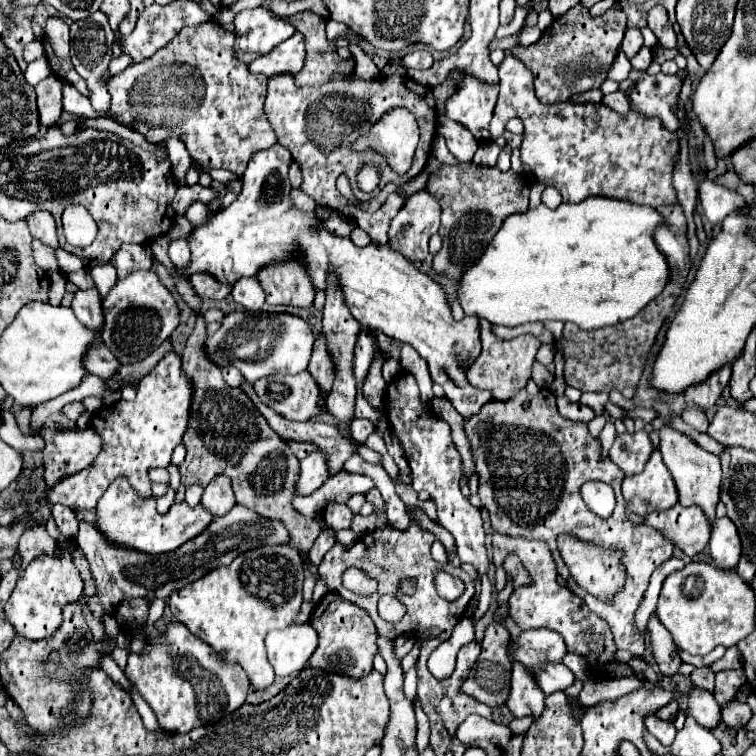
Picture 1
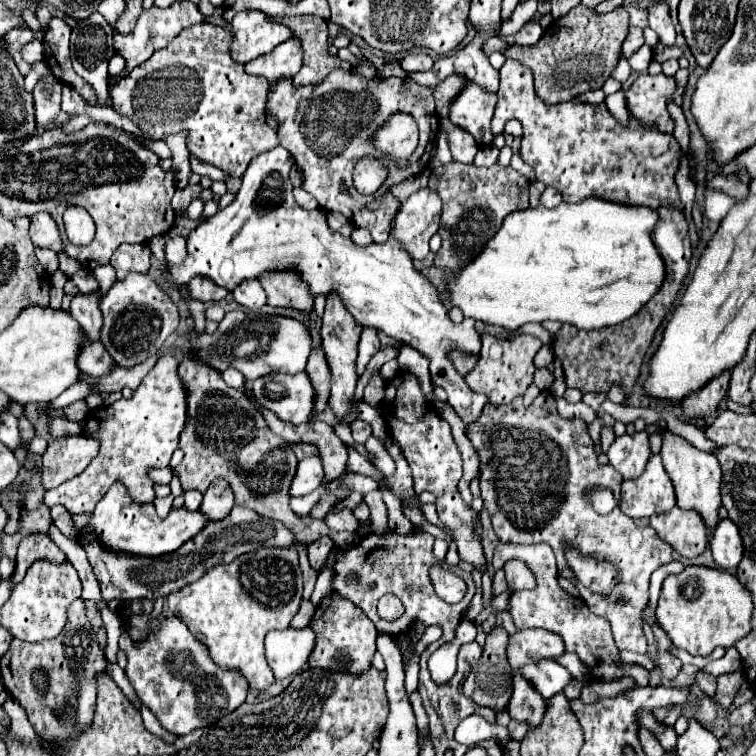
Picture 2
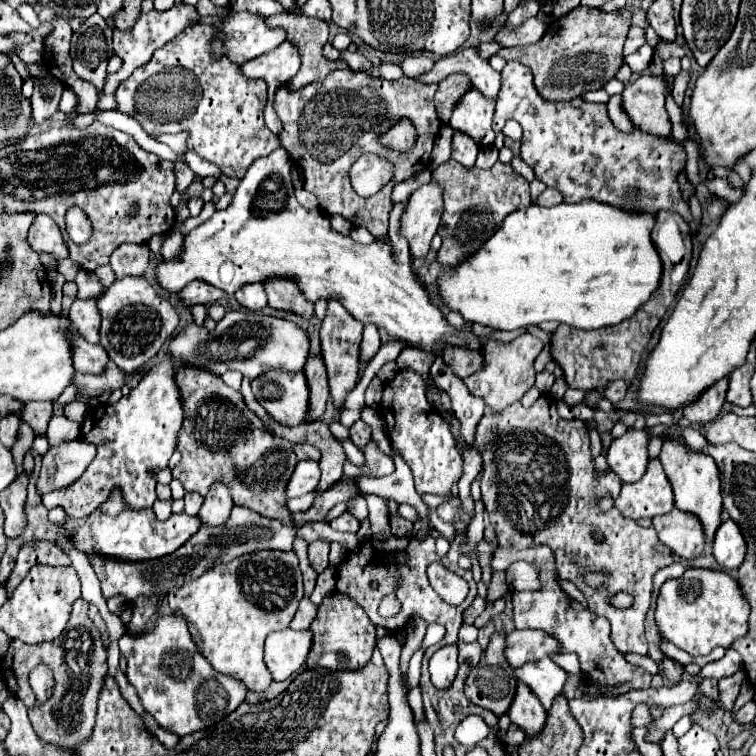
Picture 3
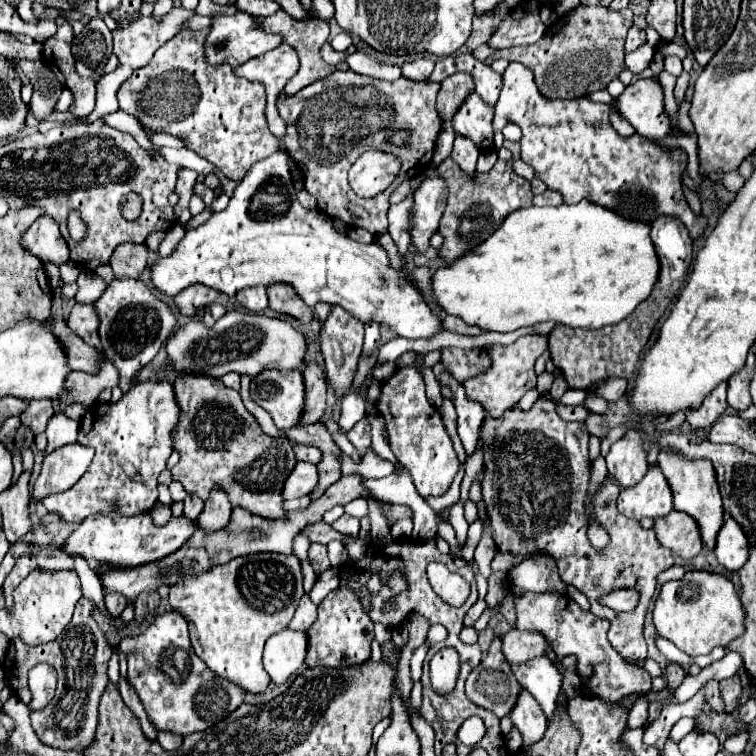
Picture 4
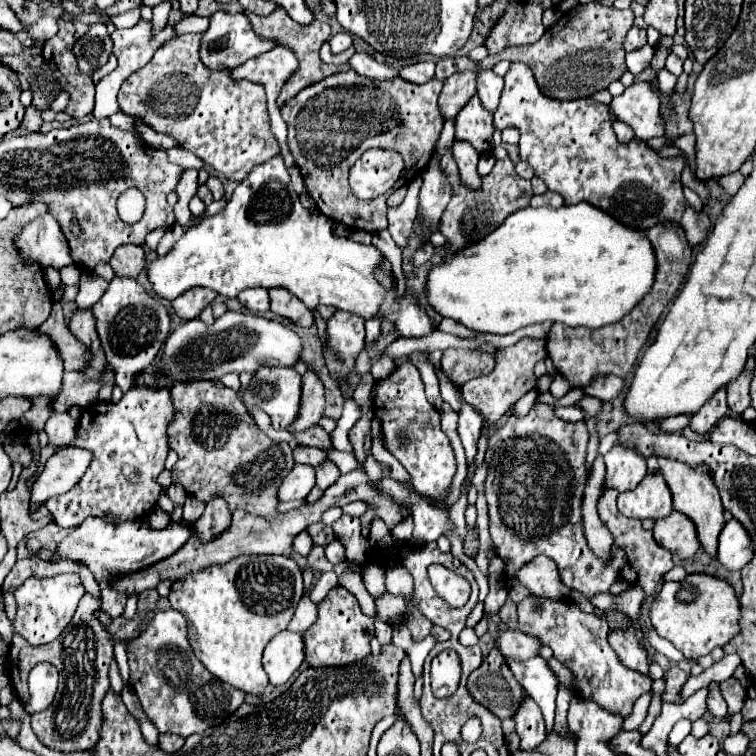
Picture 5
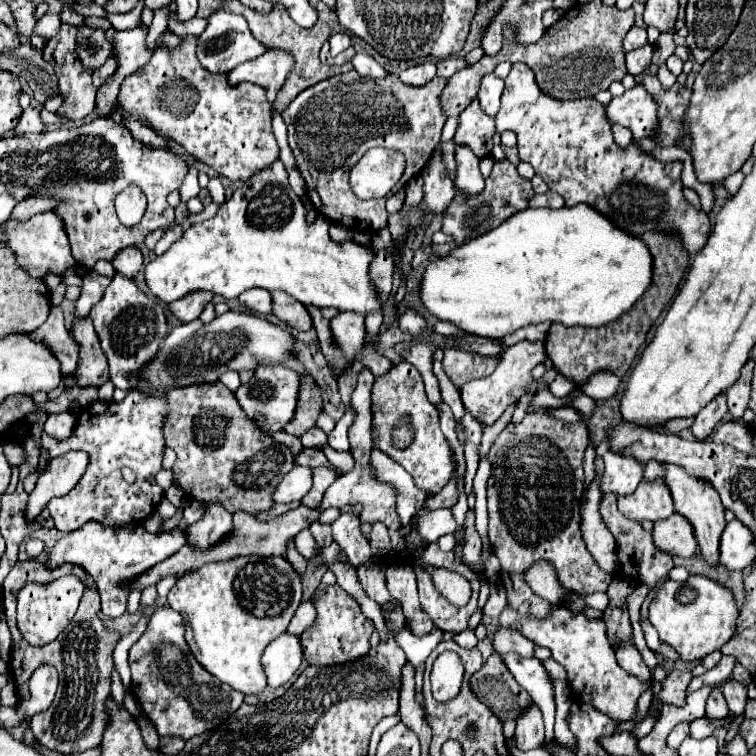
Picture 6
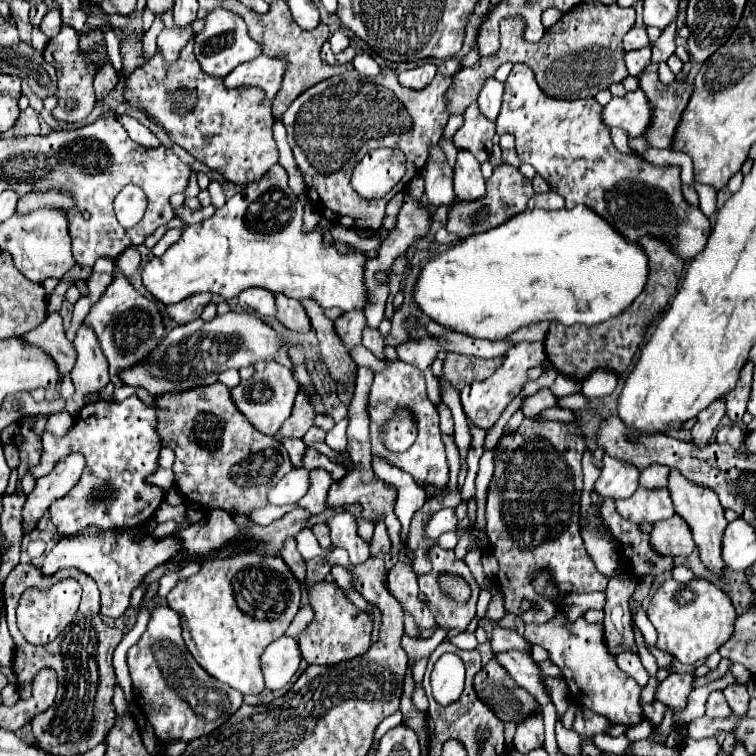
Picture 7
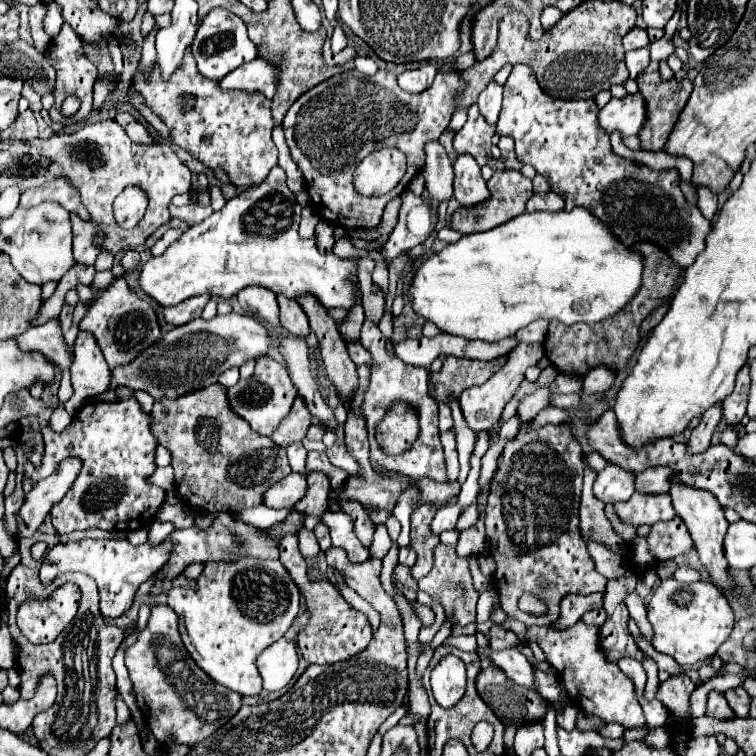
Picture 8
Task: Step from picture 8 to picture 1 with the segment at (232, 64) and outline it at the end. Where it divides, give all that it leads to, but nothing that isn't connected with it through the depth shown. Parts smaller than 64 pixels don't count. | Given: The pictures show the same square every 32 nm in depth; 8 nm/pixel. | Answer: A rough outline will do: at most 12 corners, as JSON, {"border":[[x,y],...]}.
{"border":[[258,6],[236,14],[236,58],[250,64],[290,38],[286,18]]}

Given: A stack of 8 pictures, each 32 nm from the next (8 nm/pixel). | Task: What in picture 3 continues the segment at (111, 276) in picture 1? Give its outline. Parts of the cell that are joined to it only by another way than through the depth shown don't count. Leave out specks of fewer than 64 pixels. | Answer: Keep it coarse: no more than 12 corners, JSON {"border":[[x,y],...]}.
{"border":[[109,264],[96,268],[94,274],[104,290],[116,280]]}

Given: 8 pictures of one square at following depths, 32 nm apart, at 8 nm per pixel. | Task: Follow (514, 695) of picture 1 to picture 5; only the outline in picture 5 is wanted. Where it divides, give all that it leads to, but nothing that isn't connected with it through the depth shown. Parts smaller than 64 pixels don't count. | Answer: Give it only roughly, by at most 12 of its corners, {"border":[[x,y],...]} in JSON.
{"border":[[530,696],[512,718],[522,750],[532,750],[546,736],[544,716]]}

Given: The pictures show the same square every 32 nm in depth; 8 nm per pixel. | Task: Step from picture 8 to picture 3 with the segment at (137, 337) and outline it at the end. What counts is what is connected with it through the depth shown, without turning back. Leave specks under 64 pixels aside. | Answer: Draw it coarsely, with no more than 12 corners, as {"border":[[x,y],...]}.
{"border":[[144,276],[98,298],[100,344],[132,372],[178,328]]}

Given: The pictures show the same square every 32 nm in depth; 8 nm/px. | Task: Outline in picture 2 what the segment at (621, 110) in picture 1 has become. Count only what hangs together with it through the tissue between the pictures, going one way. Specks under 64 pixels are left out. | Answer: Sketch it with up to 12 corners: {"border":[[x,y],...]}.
{"border":[[622,90],[610,94],[604,104],[620,124],[628,124],[628,108]]}

